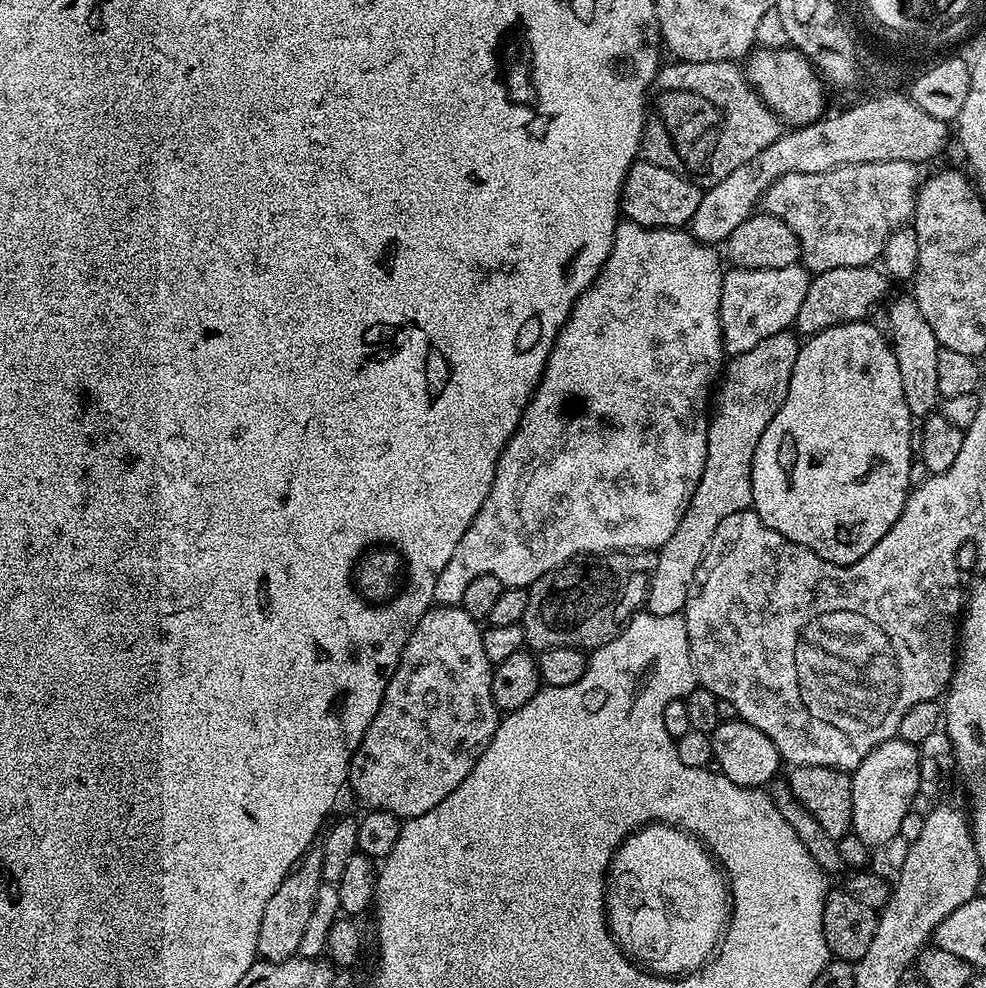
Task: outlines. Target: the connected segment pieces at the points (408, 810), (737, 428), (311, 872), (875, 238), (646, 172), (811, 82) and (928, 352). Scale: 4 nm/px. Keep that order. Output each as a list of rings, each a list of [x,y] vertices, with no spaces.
[[[433,606],[428,609],[426,614],[422,614],[418,626],[414,626],[406,646],[402,650],[400,665],[398,665],[396,672],[388,680],[386,694],[378,706],[378,714],[374,714],[370,726],[364,732],[364,737],[358,746],[358,750],[354,750],[352,761],[348,764],[347,787],[350,792],[352,788],[353,794],[365,804],[365,809],[388,811],[399,818],[421,816],[426,814],[426,810],[434,810],[434,806],[438,806],[438,802],[442,802],[442,798],[449,796],[464,781],[466,774],[470,774],[470,770],[474,770],[476,760],[486,750],[486,746],[490,746],[490,742],[496,733],[496,728],[500,725],[502,719],[501,713],[498,711],[492,697],[492,669],[494,665],[486,658],[486,646],[482,646],[483,637],[481,625],[473,616],[466,614],[466,610],[462,607]]]
[[[791,331],[779,332],[770,334],[770,338],[762,338],[762,342],[754,346],[754,350],[746,350],[746,354],[731,357],[727,361],[726,371],[714,396],[714,411],[708,422],[708,453],[702,478],[691,500],[688,501],[678,530],[674,530],[674,534],[670,534],[670,542],[663,544],[656,552],[656,568],[652,572],[652,583],[648,586],[646,601],[647,611],[655,616],[674,616],[683,613],[688,593],[692,590],[692,582],[696,578],[696,571],[706,554],[710,538],[714,538],[714,530],[718,530],[718,522],[730,518],[730,514],[746,512],[752,508],[754,450],[758,446],[758,438],[762,438],[762,430],[770,426],[770,418],[774,418],[782,402],[786,402],[786,390],[790,386],[790,374],[794,370],[794,358],[798,358],[800,346],[801,341]]]
[[[320,850],[305,852],[298,867],[284,879],[278,890],[274,890],[274,898],[266,902],[266,914],[262,914],[258,938],[259,959],[282,962],[299,953],[302,934],[306,934],[306,922],[310,922],[310,914],[314,914],[314,902],[322,883],[320,871],[323,857]]]
[[[866,162],[844,164],[833,172],[802,174],[791,172],[778,178],[764,191],[762,208],[769,216],[777,216],[794,234],[800,243],[800,259],[809,273],[825,272],[842,266],[863,268],[881,259],[884,243],[897,228],[905,227],[916,209],[915,191],[917,165],[910,162]]]
[[[640,158],[630,166],[624,179],[620,191],[620,211],[638,226],[684,228],[691,225],[694,210],[698,210],[698,202],[702,202],[703,197],[704,192],[697,184],[691,184],[686,178]]]
[[[791,46],[777,50],[757,47],[747,57],[746,75],[752,89],[762,98],[762,102],[785,125],[801,126],[813,124],[815,120],[825,115],[824,90],[825,85],[811,61]]]
[[[911,294],[894,296],[887,301],[886,332],[890,337],[892,353],[896,355],[898,374],[902,374],[902,394],[906,394],[906,406],[910,406],[913,418],[927,418],[937,411],[942,400],[938,390],[938,354],[941,346],[938,338],[934,338],[934,330],[930,330],[930,322],[922,318],[916,297]]]

